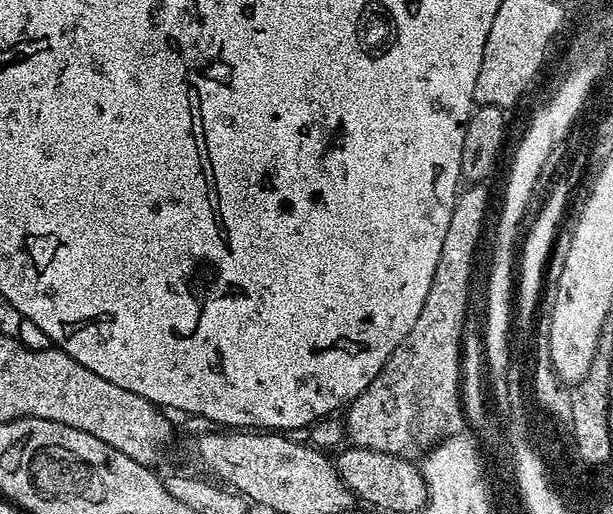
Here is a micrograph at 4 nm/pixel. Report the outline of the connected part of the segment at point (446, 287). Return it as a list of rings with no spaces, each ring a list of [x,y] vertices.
[[[472,182],[467,187],[463,189],[462,198],[456,201],[455,213],[450,218],[450,226],[446,230],[446,242],[442,242],[442,254],[438,254],[438,266],[434,270],[434,282],[430,286],[430,294],[426,294],[426,302],[422,306],[422,314],[418,314],[418,322],[414,322],[410,334],[406,334],[406,338],[394,350],[394,354],[390,354],[390,358],[384,363],[382,370],[374,378],[374,382],[370,382],[370,386],[366,386],[366,390],[362,390],[362,394],[358,394],[358,398],[347,405],[346,413],[348,412],[348,416],[343,417],[344,431],[347,439],[357,448],[376,450],[382,454],[392,454],[405,458],[416,458],[416,455],[419,457],[421,454],[427,453],[433,446],[441,444],[448,436],[465,431],[466,421],[464,409],[461,407],[461,344],[464,331],[460,329],[460,317],[465,317],[466,313],[464,284],[468,284],[468,261],[472,261],[472,245],[481,242],[482,233],[484,232],[482,231],[484,228],[484,215],[488,212],[488,192],[484,189],[485,185],[480,182]]]

